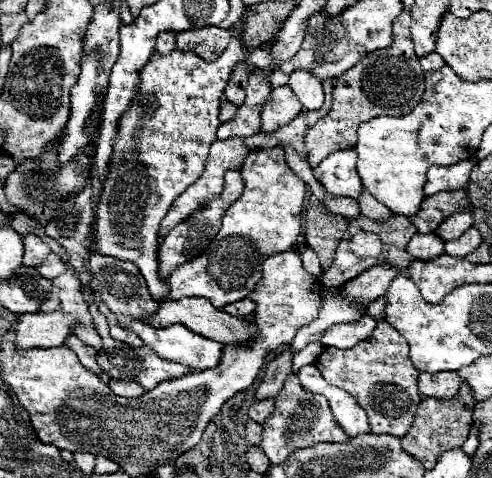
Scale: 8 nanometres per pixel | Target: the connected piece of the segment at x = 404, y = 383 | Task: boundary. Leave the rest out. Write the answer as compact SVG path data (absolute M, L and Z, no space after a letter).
M378 320L372 336L358 342L354 348L324 348L314 364L328 384L342 388L356 398L356 402L366 410L374 434L392 434L402 438L410 430L416 406L422 400L416 384L420 372L408 362L408 342L404 342L404 338L388 326L386 320Z

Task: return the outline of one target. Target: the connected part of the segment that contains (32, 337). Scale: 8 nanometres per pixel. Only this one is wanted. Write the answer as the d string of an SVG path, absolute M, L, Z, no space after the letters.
M22 314L14 326L16 348L54 348L62 346L70 334L70 324L74 322L68 314Z

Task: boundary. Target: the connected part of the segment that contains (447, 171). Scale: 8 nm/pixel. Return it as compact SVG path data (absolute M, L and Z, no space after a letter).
M462 160L452 166L434 166L428 170L428 182L424 186L424 194L432 196L436 192L452 192L466 190L470 170L474 168L474 160Z

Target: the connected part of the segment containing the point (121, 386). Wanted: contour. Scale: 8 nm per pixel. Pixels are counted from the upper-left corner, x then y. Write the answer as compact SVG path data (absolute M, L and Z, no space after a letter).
M110 380L108 386L112 388L114 394L118 396L126 396L126 398L136 398L136 396L142 396L144 394L144 388L140 388L136 382L122 382L122 380Z

